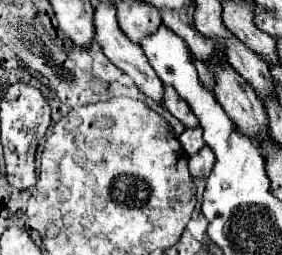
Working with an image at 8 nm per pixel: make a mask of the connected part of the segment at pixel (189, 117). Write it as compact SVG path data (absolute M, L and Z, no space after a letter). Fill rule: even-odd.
M165 85L165 97L163 97L163 101L165 101L167 111L169 111L173 117L177 117L185 127L197 127L197 125L199 125L197 117L189 111L189 105L177 95L177 91L173 91L173 87Z

